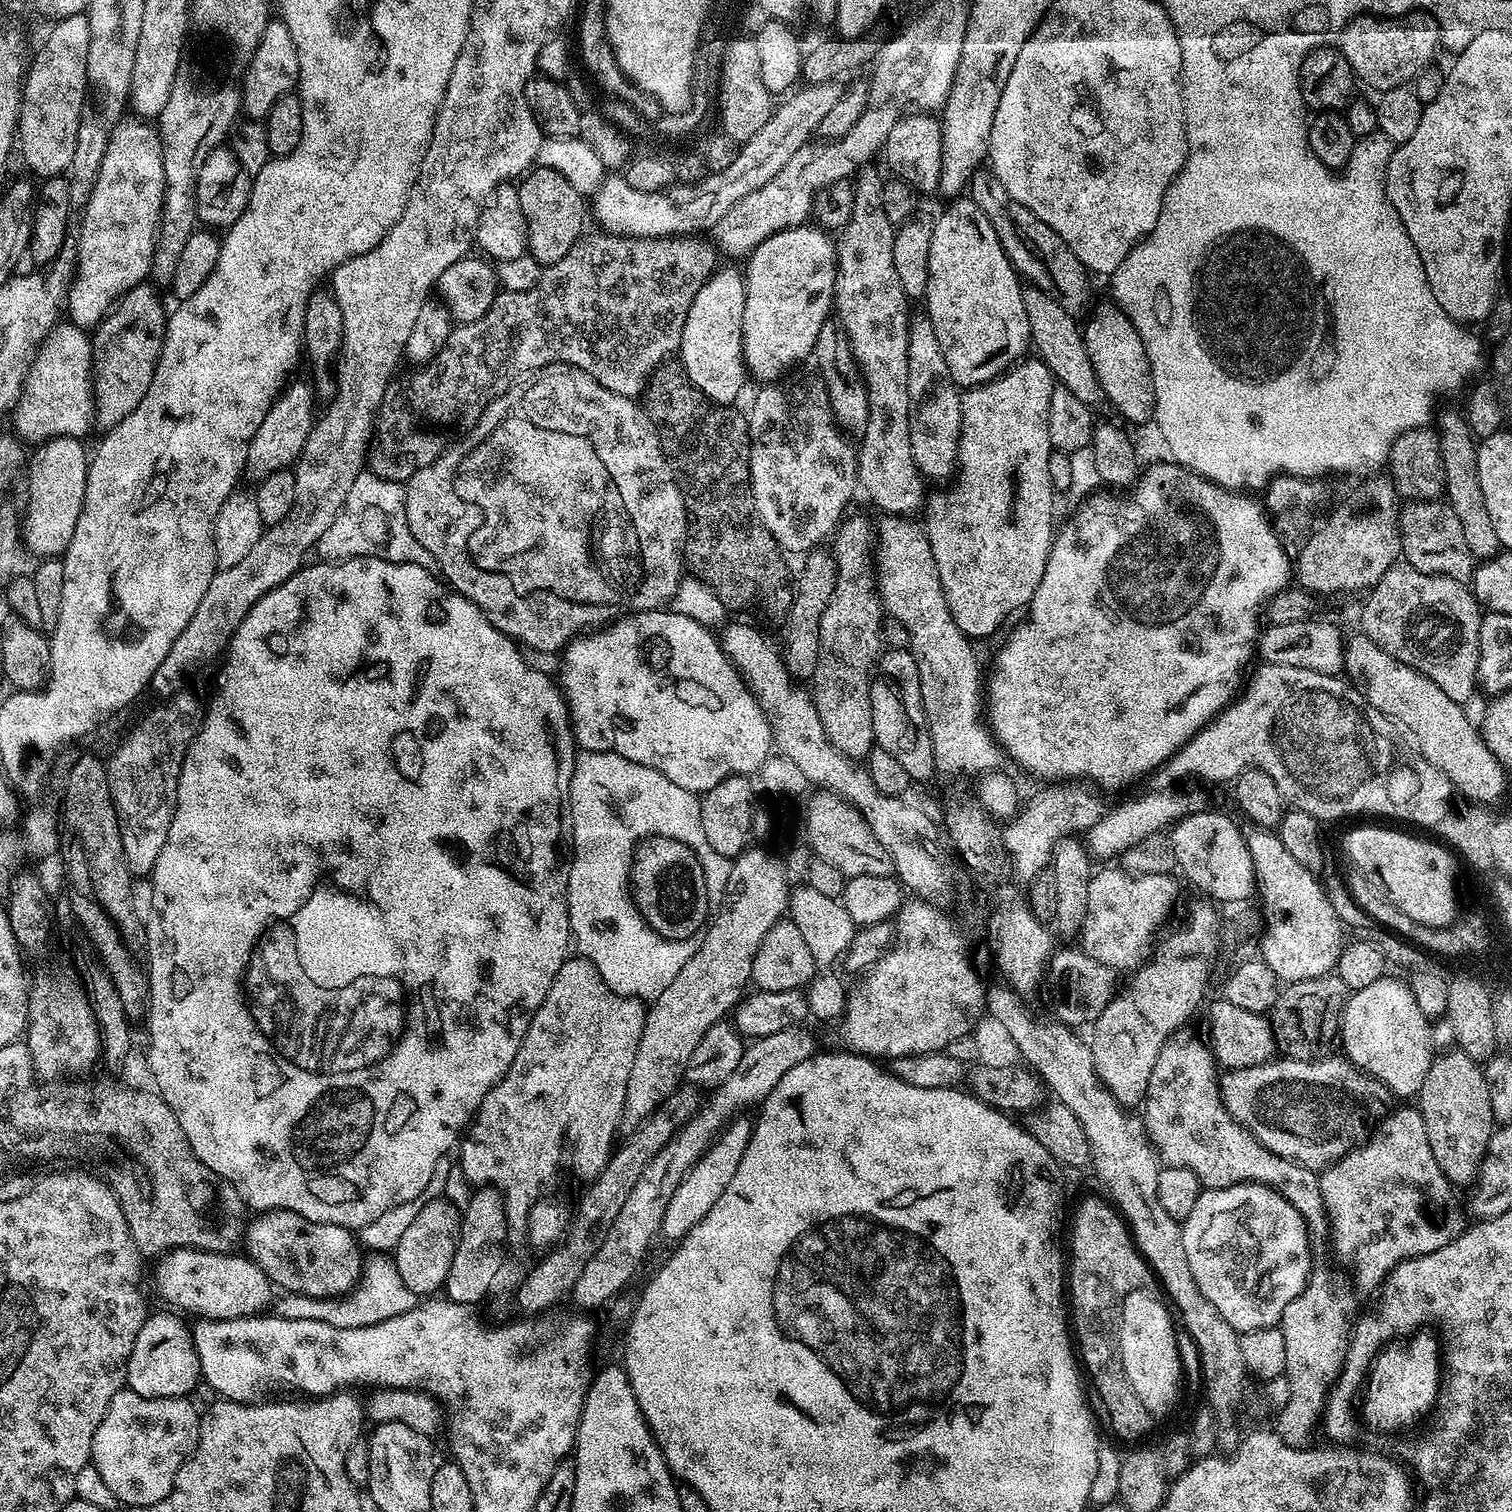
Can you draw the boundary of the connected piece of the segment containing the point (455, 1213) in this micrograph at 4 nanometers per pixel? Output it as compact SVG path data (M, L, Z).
M445 1198L425 1199L424 1205L418 1214L414 1217L407 1227L406 1232L402 1234L400 1243L394 1249L394 1263L396 1269L402 1274L402 1282L406 1282L408 1289L414 1293L417 1298L428 1298L445 1287L448 1271L450 1270L450 1262L454 1262L454 1254L456 1253L456 1245L460 1238L460 1221L462 1219L461 1209Z

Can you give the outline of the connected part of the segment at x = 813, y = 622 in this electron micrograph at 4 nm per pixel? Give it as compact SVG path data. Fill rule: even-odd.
M817 546L803 557L804 569L800 577L794 580L792 609L788 612L788 641L782 644L782 655L785 663L791 668L795 677L802 682L811 681L816 669L816 659L820 649L820 619L834 594L838 566L836 553L831 547Z

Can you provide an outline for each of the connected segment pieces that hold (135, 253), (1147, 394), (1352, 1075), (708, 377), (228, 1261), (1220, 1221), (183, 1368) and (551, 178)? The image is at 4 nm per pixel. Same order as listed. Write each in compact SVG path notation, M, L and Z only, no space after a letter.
M153 127L150 130L116 132L115 139L110 140L106 146L106 154L100 163L98 182L90 194L86 210L82 213L81 220L84 221L80 224L74 275L66 293L66 316L71 323L85 330L95 329L125 292L145 283L152 267L152 249L156 247L156 234L164 206L163 187L164 151L159 131Z
M1115 306L1100 308L1096 317L1088 325L1083 325L1082 332L1088 357L1105 399L1108 398L1128 421L1134 424L1149 423L1155 415L1156 391L1141 336L1127 316Z
M1347 1058L1340 1060L1279 1060L1266 1064L1228 1070L1219 1077L1220 1096L1229 1112L1274 1154L1295 1160L1303 1168L1323 1170L1335 1164L1365 1139L1372 1116L1380 1118L1389 1107L1390 1092L1383 1081L1376 1080Z
M717 271L698 290L690 306L685 328L680 335L678 357L688 380L715 404L735 405L736 395L744 388L746 365L742 346L744 282L741 273Z
M183 1246L163 1253L156 1268L156 1286L161 1298L168 1303L165 1305L198 1312L198 1316L205 1320L239 1320L242 1316L263 1313L274 1291L273 1285L264 1269L251 1258L236 1255L232 1252L208 1252L195 1246Z
M1228 1182L1223 1186L1209 1188L1212 1188L1209 1192L1208 1189L1201 1191L1199 1198L1194 1202L1193 1208L1184 1216L1188 1222L1184 1241L1187 1248L1186 1262L1189 1263L1190 1274L1194 1276L1194 1282L1206 1298L1206 1302L1210 1302L1210 1306L1214 1306L1214 1310L1218 1310L1218 1314L1222 1314L1222 1318L1226 1318L1226 1322L1230 1322L1230 1326L1237 1334L1258 1330L1259 1328L1275 1328L1282 1318L1282 1310L1286 1310L1286 1306L1290 1306L1290 1302L1294 1302L1301 1296L1310 1284L1308 1271L1312 1268L1312 1256L1308 1253L1308 1228L1304 1225L1305 1213L1297 1210L1290 1201L1285 1202L1285 1204L1272 1204L1272 1196L1276 1189L1259 1182Z
M153 1311L145 1319L142 1330L138 1330L138 1338L130 1354L126 1384L131 1391L144 1396L187 1397L192 1394L188 1392L194 1391L196 1383L199 1385L202 1380L196 1346L192 1341L193 1329L184 1325L175 1316L175 1311L164 1311L168 1312Z
M540 168L525 175L519 181L518 191L522 214L528 227L527 251L542 266L558 263L585 231L583 228L586 208L585 205L584 208L580 205L581 197L574 190L574 186L570 186L570 182L566 182L559 173L550 168Z

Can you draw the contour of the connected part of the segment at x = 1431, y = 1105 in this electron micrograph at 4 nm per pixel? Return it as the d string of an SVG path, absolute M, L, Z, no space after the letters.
M1459 1050L1437 1055L1420 1087L1418 1107L1426 1124L1426 1138L1434 1152L1434 1162L1438 1162L1449 1184L1459 1186L1471 1180L1473 1183L1479 1177L1480 1165L1494 1133L1488 1084L1481 1065Z

